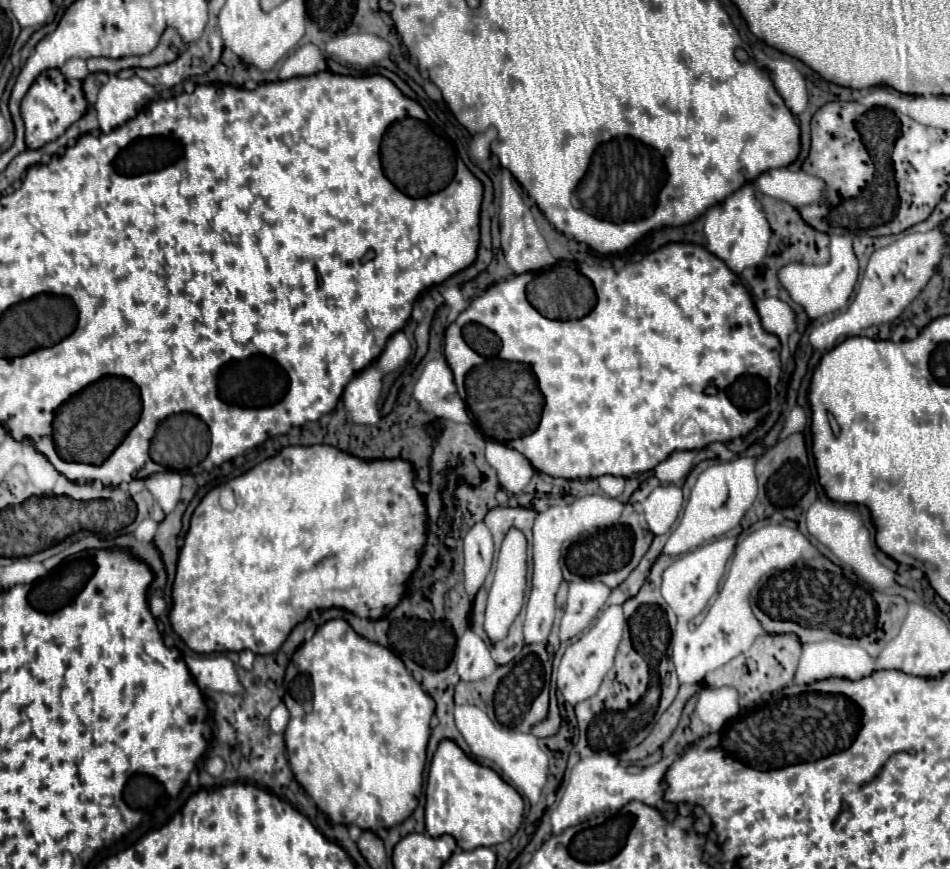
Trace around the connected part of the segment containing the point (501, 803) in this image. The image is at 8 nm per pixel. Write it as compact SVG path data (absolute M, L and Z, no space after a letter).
M443 739L433 755L425 789L425 829L431 837L453 835L465 851L509 841L523 821L523 799L493 769L469 759L463 749Z

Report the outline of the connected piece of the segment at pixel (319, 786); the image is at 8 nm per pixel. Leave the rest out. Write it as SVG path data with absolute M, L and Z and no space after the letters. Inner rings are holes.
M331 619L325 625L321 625L315 635L305 641L291 657L285 679L283 679L283 703L289 709L289 725L285 731L285 745L287 745L287 755L289 755L289 765L295 775L295 779L303 785L303 789L311 795L311 799L317 803L317 807L329 817L331 823L341 823L341 825L357 825L369 831L379 831L379 829L389 829L393 825L399 825L405 821L413 809L417 807L417 799L423 791L423 769L425 769L425 749L429 741L429 721L435 711L435 701L421 689L421 685L413 679L413 675L405 669L403 661L399 657L393 657L389 649L385 649L379 643L373 643L353 631L353 627L345 619Z

